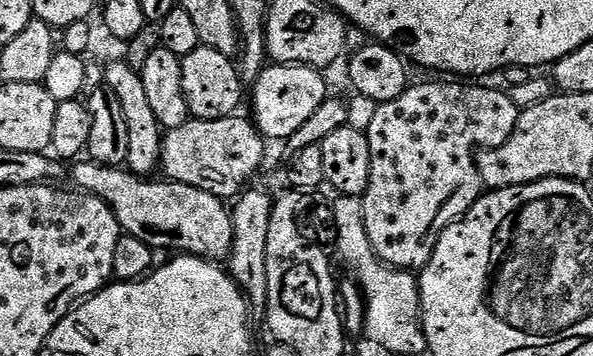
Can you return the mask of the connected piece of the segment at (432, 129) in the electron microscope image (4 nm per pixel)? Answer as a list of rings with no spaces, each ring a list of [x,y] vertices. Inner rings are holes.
[[[452,82],[456,84],[416,84],[413,83],[398,98],[385,104],[377,104],[374,118],[368,128],[368,141],[370,142],[370,186],[364,191],[362,203],[364,205],[364,225],[366,238],[370,238],[370,246],[376,251],[376,256],[381,264],[395,268],[402,272],[419,273],[420,269],[427,266],[434,254],[434,246],[438,246],[438,238],[456,220],[462,219],[482,195],[482,185],[476,153],[485,148],[497,148],[514,134],[514,126],[518,122],[522,109],[508,96],[507,91],[499,92],[496,88],[471,88],[468,82]]]

